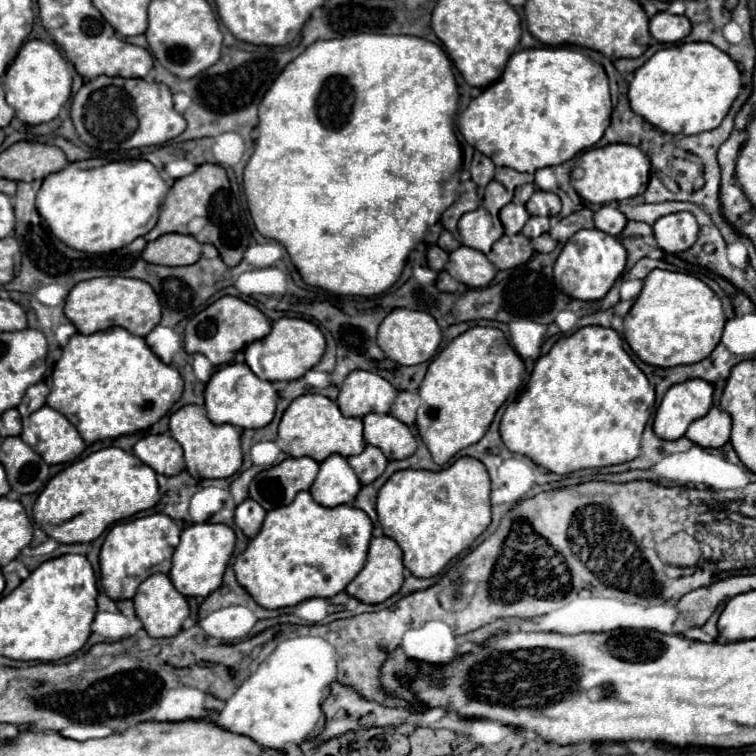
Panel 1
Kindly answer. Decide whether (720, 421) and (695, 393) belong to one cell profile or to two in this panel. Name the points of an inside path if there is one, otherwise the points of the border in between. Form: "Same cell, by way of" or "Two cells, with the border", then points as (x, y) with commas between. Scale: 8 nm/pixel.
Two cells, with the border (684, 437), (687, 428), (695, 420), (705, 416), (712, 408), (712, 405)

